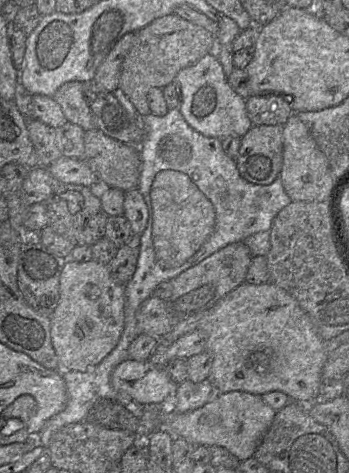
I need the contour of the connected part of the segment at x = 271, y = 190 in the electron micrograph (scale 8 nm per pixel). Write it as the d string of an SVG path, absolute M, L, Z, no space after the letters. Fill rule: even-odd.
M179 108L169 109L166 115L152 113L140 116L145 130L139 146L142 161L138 190L148 208L147 227L140 235L140 253L133 277L125 286L124 327L115 348L97 365L86 371L61 370L67 390L67 404L58 414L45 422L38 432L39 443L46 450L53 434L60 428L88 420L94 405L101 400L118 400L119 394L111 384L113 370L128 359L128 348L138 335L136 315L141 304L152 296L162 282L171 281L223 247L243 241L258 232L270 231L276 215L292 202L286 194L280 174L270 185L252 184L241 177L234 159L222 150L220 139L206 137L185 121Z

